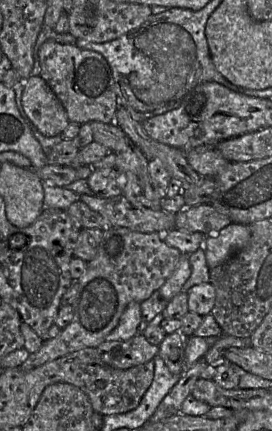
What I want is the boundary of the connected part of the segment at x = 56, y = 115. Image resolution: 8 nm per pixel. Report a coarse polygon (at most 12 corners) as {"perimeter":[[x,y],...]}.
{"perimeter":[[41,76],[23,82],[22,107],[46,137],[70,124],[66,110]]}

